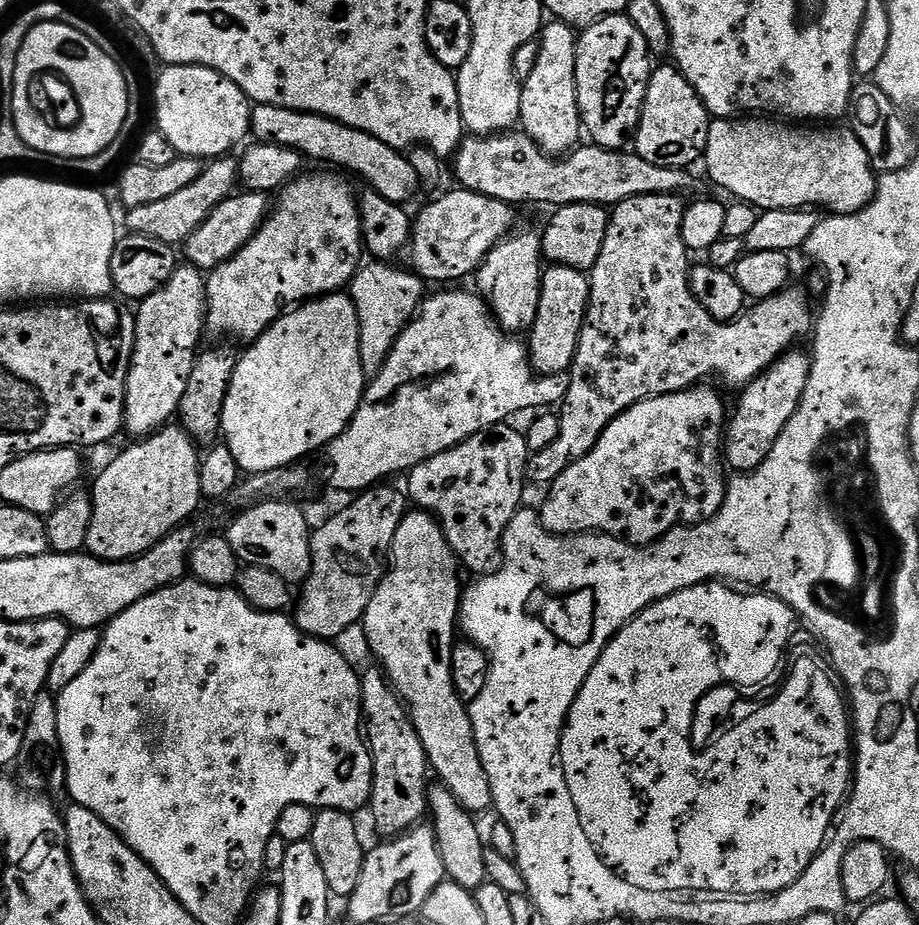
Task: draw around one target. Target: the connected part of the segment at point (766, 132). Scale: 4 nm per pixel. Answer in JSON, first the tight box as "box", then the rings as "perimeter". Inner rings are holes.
{"box":[702,118,878,216],"perimeter":[[[716,118],[708,125],[708,144],[704,147],[702,160],[708,163],[708,176],[718,187],[725,188],[732,198],[751,204],[757,210],[828,208],[824,210],[851,216],[862,211],[876,197],[878,176],[868,151],[851,127],[832,127],[836,126],[797,126],[776,118]]]}

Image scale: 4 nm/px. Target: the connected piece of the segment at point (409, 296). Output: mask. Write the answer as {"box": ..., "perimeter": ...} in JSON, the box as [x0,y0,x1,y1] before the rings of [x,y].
{"box":[350,264,426,378],"perimeter":[[[368,264],[357,268],[350,285],[350,295],[358,310],[360,327],[360,353],[365,377],[371,378],[386,362],[394,342],[412,321],[426,299],[425,281],[407,267],[395,268],[392,264]]]}

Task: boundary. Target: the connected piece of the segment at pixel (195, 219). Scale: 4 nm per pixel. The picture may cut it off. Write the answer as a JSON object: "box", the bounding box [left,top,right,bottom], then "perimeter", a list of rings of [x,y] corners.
{"box":[127,158,238,246],"perimeter":[[[216,158],[205,163],[202,174],[198,174],[190,186],[178,190],[171,198],[162,198],[159,202],[149,202],[147,206],[134,206],[127,209],[129,233],[138,236],[158,238],[173,246],[183,245],[184,240],[210,218],[210,214],[227,196],[233,195],[238,188],[238,164],[232,158]]]}

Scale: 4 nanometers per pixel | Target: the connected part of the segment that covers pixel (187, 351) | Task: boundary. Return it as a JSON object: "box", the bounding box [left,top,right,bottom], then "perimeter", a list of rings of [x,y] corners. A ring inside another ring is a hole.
{"box":[124,262,208,438],"perimeter":[[[187,262],[181,263],[170,279],[154,294],[139,301],[135,309],[136,341],[132,351],[132,365],[126,378],[126,402],[124,403],[124,428],[133,432],[133,437],[143,438],[159,432],[168,420],[180,411],[182,394],[186,394],[186,382],[190,382],[190,370],[201,351],[200,335],[206,332],[206,305],[208,289],[205,273]]]}

